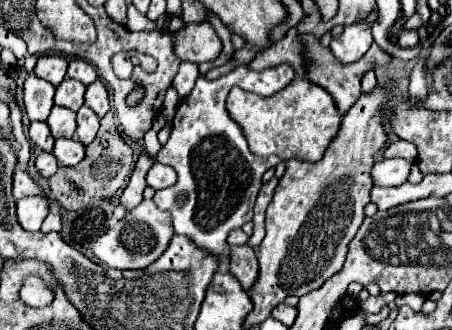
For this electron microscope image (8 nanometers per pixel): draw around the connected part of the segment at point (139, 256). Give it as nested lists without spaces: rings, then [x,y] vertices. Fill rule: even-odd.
[[[143,199],[133,211],[129,211],[113,229],[101,235],[93,243],[93,253],[99,257],[99,263],[113,269],[145,269],[161,257],[173,237],[171,213],[161,211],[151,199]]]

